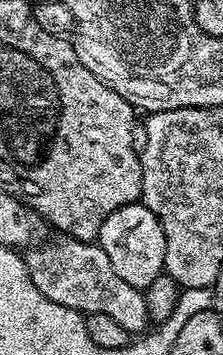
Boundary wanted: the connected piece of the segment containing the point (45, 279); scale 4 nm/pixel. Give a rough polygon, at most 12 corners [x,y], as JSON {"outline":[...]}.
{"outline":[[63,234],[27,249],[50,302],[106,314],[129,334],[150,324],[143,291],[106,250]]}

